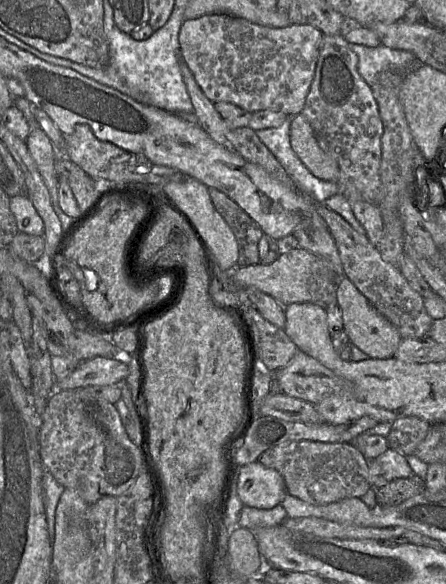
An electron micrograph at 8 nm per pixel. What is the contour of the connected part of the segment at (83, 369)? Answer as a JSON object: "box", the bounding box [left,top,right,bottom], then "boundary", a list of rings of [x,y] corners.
{"box":[55,357,128,389],"boundary":[[[94,357],[81,361],[66,378],[56,380],[55,389],[117,385],[128,375],[128,363],[114,358]]]}

